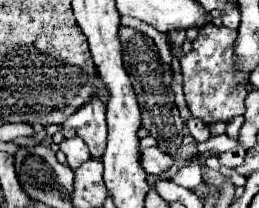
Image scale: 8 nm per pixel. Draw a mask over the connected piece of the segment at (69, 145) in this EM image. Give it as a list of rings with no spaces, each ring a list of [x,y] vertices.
[[[73,137],[73,139],[65,139],[59,149],[67,155],[67,163],[71,169],[77,169],[83,161],[91,159],[89,155],[89,147],[85,145],[85,141],[81,137]]]

